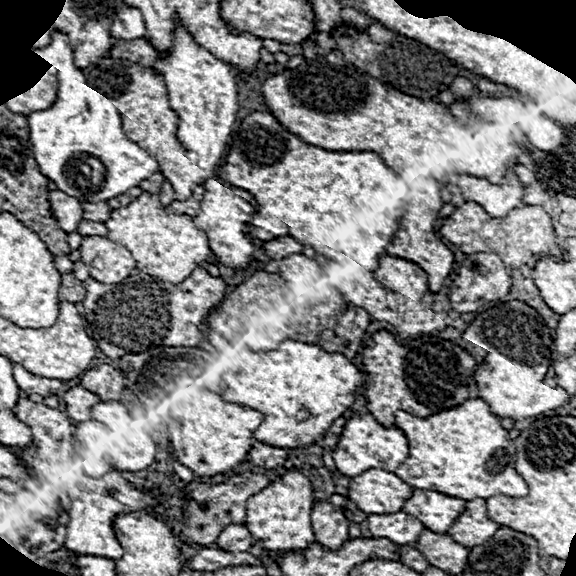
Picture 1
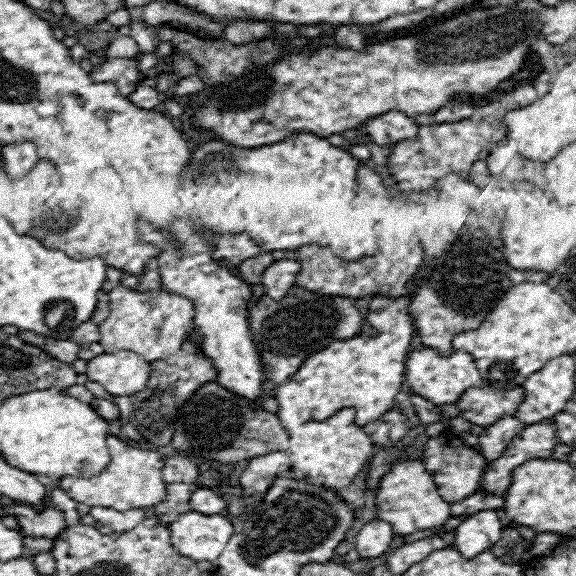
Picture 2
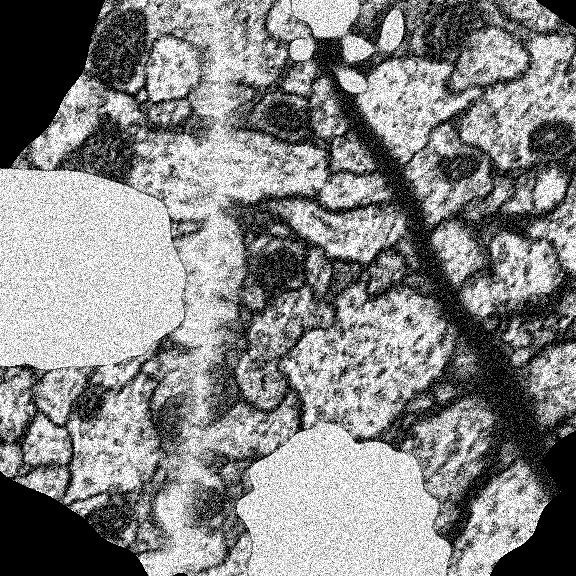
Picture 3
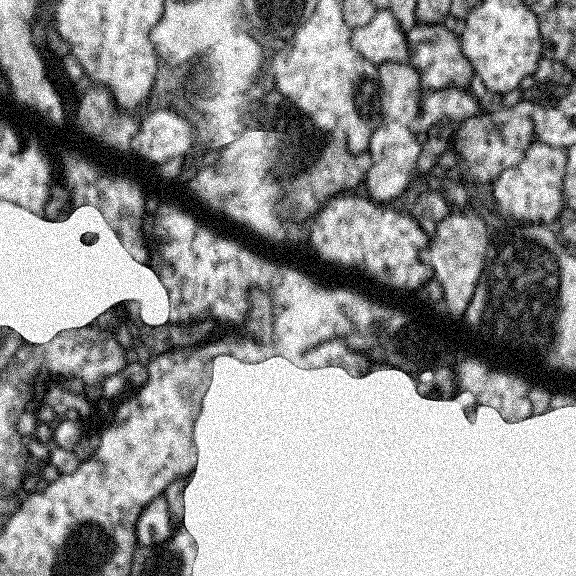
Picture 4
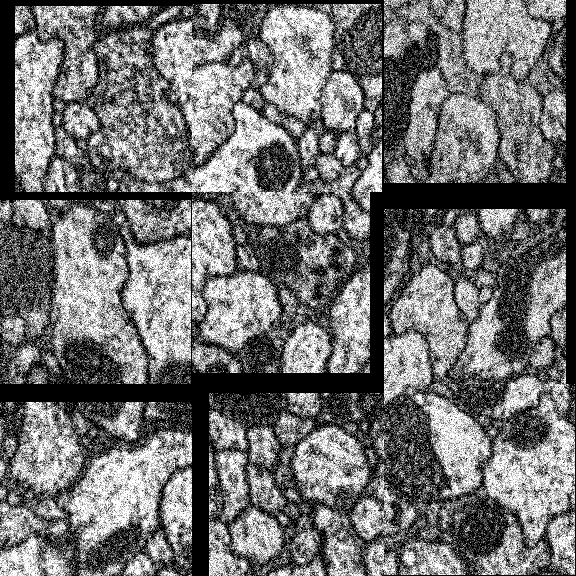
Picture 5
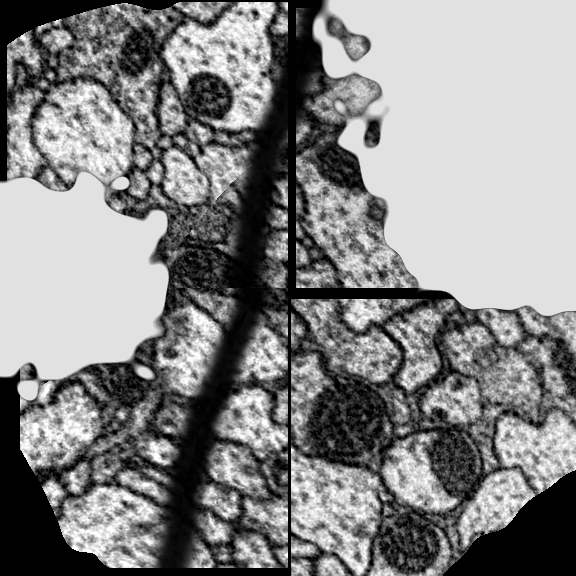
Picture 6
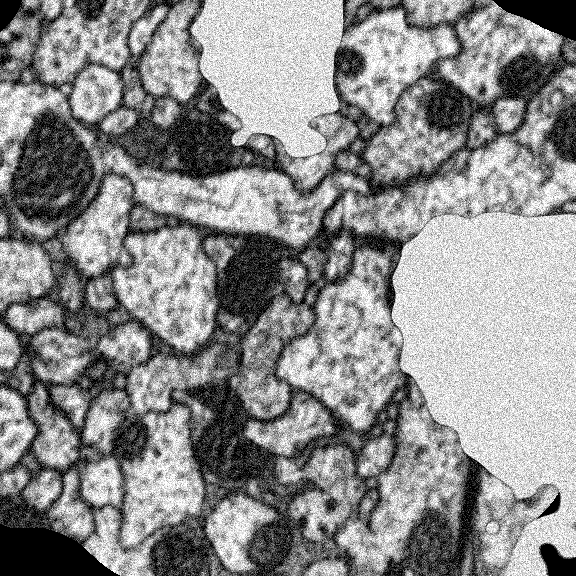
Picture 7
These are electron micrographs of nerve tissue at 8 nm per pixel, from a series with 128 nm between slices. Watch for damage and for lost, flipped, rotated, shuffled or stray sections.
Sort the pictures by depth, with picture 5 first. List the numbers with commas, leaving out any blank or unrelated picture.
5, 1, 6, 2, 7, 4, 3

